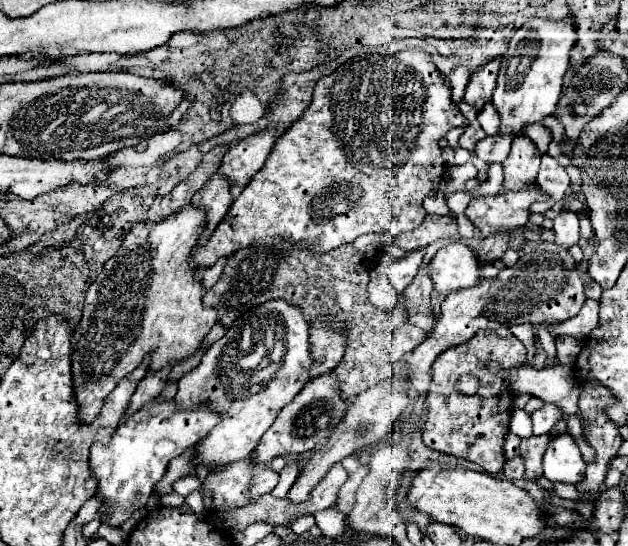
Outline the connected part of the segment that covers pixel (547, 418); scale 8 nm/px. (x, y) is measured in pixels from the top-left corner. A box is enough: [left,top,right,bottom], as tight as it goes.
[530,403,560,435]

